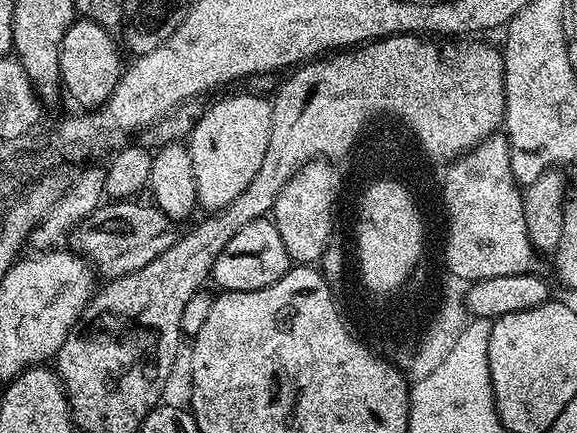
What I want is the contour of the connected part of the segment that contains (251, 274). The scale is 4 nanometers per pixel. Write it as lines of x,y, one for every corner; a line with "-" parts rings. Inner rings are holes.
263,219
248,223
248,227
240,227
240,231
228,239
228,247
216,255
212,281
222,291
256,291
276,283
276,279
280,279
291,267
292,262
280,239
280,231
273,220

